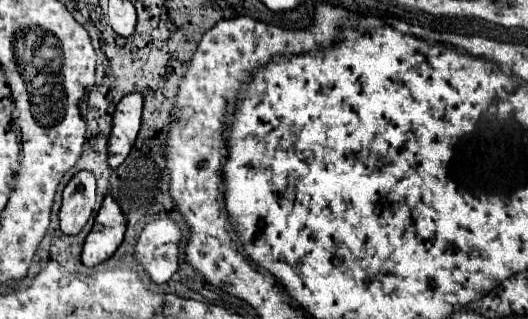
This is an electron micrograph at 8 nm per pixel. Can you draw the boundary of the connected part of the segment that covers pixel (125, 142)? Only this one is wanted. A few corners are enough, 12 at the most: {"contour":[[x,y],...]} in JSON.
{"contour":[[142,96],[116,104],[108,166],[116,170],[140,130]]}

